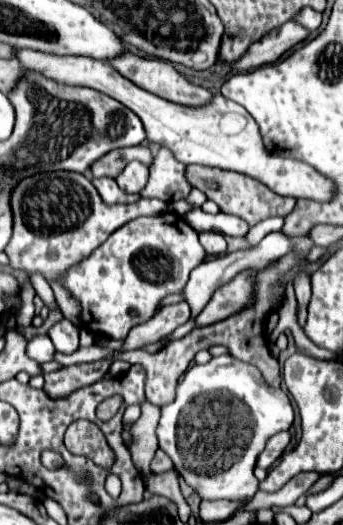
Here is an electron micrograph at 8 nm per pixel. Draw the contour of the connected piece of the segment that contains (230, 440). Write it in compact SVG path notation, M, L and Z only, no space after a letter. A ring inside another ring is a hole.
M223 354L211 358L207 364L191 366L181 376L175 400L161 408L157 438L159 448L171 456L175 470L185 478L191 488L199 492L203 500L241 500L247 496L251 498L259 488L259 480L255 478L253 468L265 442L273 434L289 430L293 424L293 416L295 414L289 396L281 388L271 388L255 366L233 360L231 354Z

